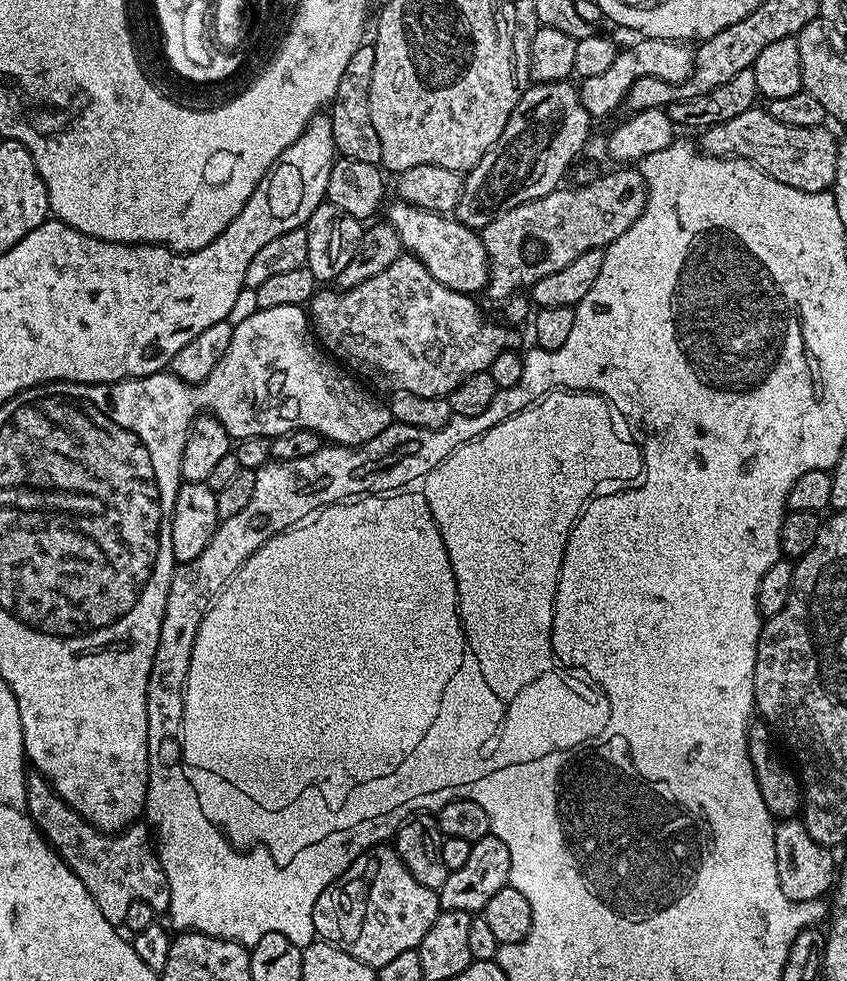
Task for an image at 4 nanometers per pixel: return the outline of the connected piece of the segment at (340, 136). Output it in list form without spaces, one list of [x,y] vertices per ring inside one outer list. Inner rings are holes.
[[[362,46],[353,52],[354,58],[350,58],[346,65],[346,71],[342,73],[342,82],[338,82],[338,90],[330,105],[334,146],[343,159],[379,165],[382,158],[382,142],[378,142],[374,122],[370,119],[370,82],[374,79],[376,50],[372,46]]]

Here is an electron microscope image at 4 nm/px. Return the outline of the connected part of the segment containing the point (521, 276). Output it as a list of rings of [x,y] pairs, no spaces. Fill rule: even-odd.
[[[632,166],[617,167],[617,172],[605,171],[596,181],[580,187],[567,188],[561,186],[555,192],[546,194],[537,200],[526,202],[522,206],[514,206],[506,214],[494,218],[480,232],[480,241],[488,255],[488,286],[486,296],[492,300],[507,301],[509,298],[531,289],[538,278],[546,278],[546,274],[554,274],[554,270],[562,270],[569,262],[574,262],[578,254],[586,254],[586,250],[605,249],[612,244],[644,213],[648,201],[648,184],[644,175]]]

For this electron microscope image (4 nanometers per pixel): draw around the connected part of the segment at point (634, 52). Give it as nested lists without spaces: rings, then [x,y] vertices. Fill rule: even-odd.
[[[637,39],[637,44],[629,48],[621,47],[617,51],[614,66],[603,74],[594,74],[594,78],[586,78],[579,85],[580,101],[586,106],[588,115],[593,118],[608,116],[619,104],[625,103],[630,86],[638,82],[638,78],[662,78],[662,82],[683,84],[693,75],[694,52],[687,43],[679,40]],[[689,48],[689,49],[688,49]]]

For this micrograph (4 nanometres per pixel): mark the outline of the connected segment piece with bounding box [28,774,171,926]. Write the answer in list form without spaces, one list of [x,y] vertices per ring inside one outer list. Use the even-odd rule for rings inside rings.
[[[39,774],[28,777],[28,813],[52,849],[66,861],[70,870],[74,870],[82,886],[90,890],[90,898],[94,898],[106,922],[123,925],[126,910],[139,900],[146,901],[157,914],[167,913],[170,884],[166,882],[159,855],[154,851],[154,840],[147,823],[131,824],[119,834],[101,832],[89,820],[79,816]]]

